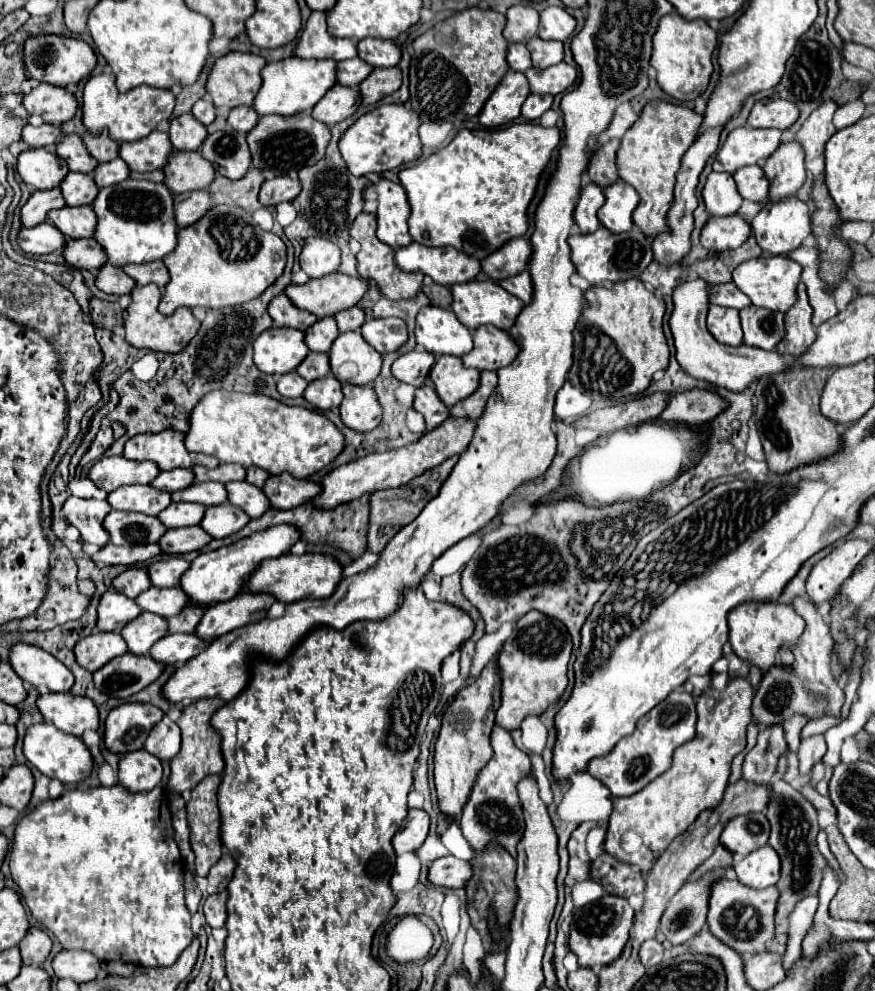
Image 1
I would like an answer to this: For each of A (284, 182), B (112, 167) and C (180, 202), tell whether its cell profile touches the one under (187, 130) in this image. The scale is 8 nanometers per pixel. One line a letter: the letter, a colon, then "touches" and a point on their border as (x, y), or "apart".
A: apart
B: apart
C: apart

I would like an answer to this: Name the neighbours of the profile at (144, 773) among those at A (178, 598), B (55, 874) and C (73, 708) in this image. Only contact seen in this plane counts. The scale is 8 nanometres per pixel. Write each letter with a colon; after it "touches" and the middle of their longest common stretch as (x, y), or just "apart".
A: apart
B: touches (138, 791)
C: apart

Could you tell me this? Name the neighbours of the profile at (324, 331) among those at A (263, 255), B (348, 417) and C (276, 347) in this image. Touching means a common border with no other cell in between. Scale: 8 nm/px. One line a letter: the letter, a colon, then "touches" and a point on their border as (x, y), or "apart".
A: apart
B: apart
C: touches (304, 341)

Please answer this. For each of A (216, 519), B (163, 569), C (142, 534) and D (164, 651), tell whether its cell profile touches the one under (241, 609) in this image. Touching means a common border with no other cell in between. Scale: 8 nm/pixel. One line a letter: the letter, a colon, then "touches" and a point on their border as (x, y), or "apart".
A: apart
B: apart
C: apart
D: touches (199, 638)

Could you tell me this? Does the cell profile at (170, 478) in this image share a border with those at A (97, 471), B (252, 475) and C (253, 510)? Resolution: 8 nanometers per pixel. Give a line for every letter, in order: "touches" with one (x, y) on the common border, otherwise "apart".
A: touches (154, 477)
B: apart
C: apart

